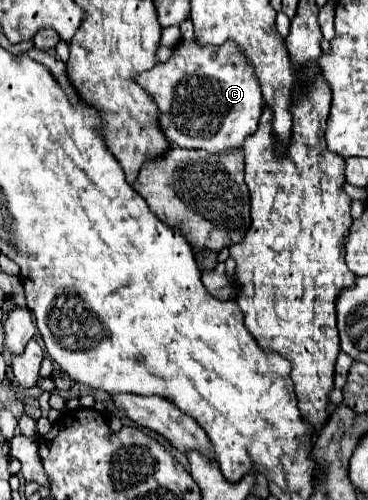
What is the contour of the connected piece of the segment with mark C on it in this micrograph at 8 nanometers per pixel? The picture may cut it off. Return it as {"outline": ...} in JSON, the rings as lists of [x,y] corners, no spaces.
{"outline":[[[195,39],[189,43],[179,41],[169,61],[139,73],[135,81],[151,93],[159,109],[159,129],[163,129],[163,135],[171,145],[183,149],[221,153],[241,147],[245,137],[255,133],[263,111],[263,95],[251,61],[243,57],[243,51],[233,41],[223,45],[199,45]]]}

